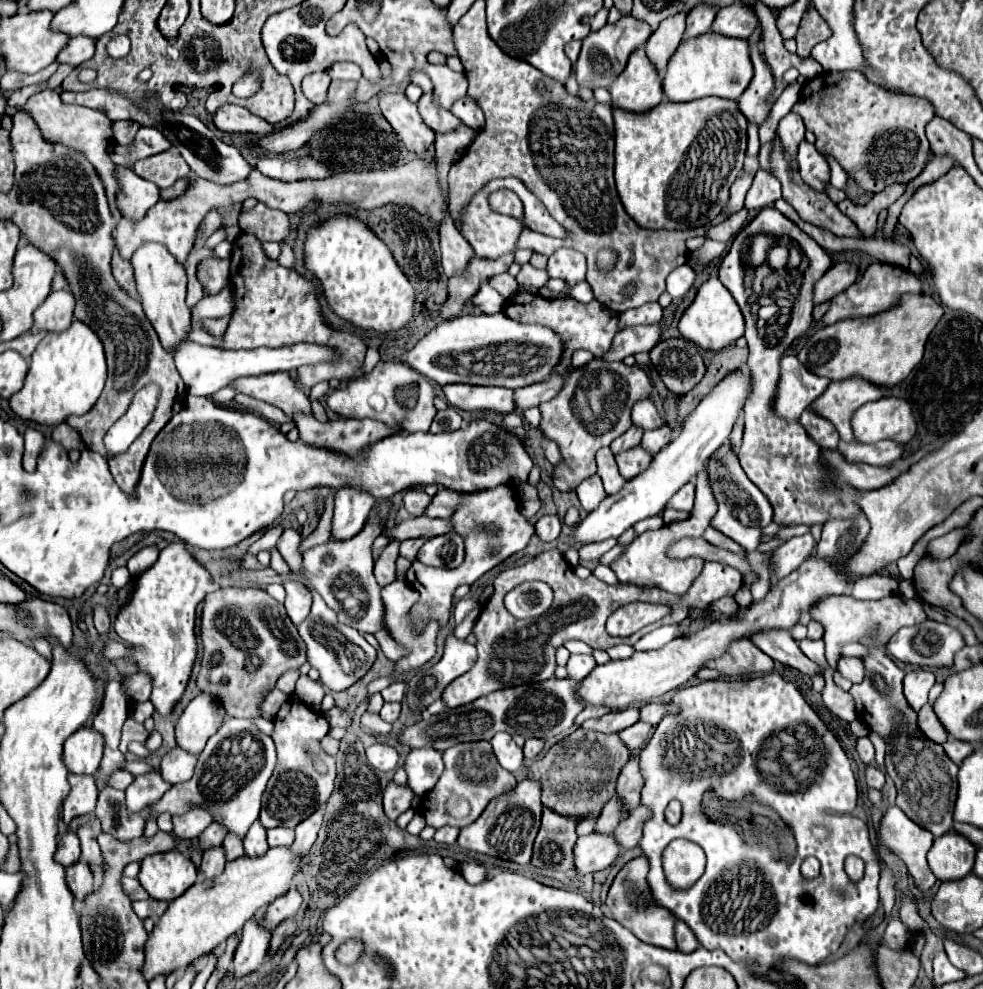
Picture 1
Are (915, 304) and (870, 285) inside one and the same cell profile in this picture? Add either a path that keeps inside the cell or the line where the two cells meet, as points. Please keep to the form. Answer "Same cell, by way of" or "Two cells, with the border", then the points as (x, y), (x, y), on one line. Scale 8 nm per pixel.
Two cells, with the border (823, 326), (833, 325), (844, 319), (872, 316), (884, 311), (893, 310), (907, 294), (925, 294), (927, 292)

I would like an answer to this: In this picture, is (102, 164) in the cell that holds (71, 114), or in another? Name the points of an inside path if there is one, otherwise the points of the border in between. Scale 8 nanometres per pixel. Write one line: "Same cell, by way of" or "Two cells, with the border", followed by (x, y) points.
Same cell, by way of (96, 139)

